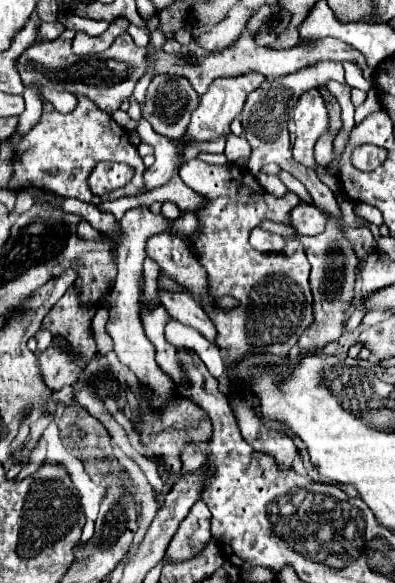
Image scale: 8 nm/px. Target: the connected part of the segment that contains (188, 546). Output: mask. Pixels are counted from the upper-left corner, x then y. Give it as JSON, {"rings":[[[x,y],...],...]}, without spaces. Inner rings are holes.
{"rings":[[[196,504],[168,544],[166,558],[188,560],[210,542],[210,536],[210,512],[204,504]]]}

